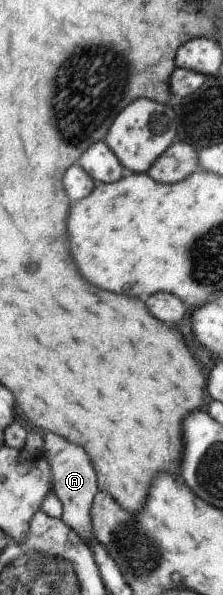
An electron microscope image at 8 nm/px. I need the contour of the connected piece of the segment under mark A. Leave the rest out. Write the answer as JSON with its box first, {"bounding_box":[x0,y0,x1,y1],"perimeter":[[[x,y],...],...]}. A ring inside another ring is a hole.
{"bounding_box":[42,433,101,549],"perimeter":[[[45,433],[44,442],[45,447],[42,454],[52,467],[54,492],[63,502],[64,512],[61,518],[79,537],[82,537],[87,547],[93,549],[93,541],[98,539],[95,536],[92,509],[94,499],[101,490],[93,463],[83,447],[73,445],[55,433]]]}

